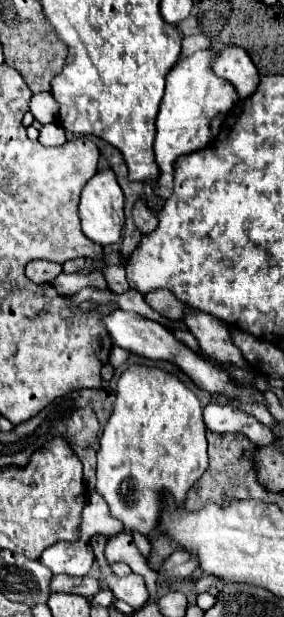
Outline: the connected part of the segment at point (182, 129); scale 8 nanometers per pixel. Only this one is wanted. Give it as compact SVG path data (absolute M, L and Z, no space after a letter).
M200 50L190 58L180 60L166 76L166 92L160 104L160 112L156 118L156 140L154 140L154 154L156 164L160 168L158 184L154 186L154 194L168 198L172 194L172 178L174 178L174 160L182 154L196 152L212 140L210 122L220 112L228 112L234 108L236 90L230 82L222 78L214 78L210 70L210 62L214 58L212 50Z

